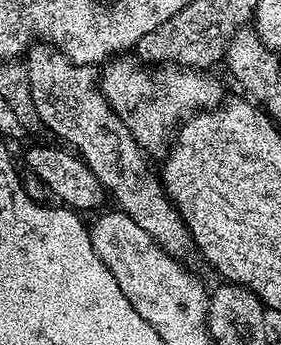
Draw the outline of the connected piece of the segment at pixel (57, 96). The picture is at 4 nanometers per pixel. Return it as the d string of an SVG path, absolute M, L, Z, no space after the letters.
M36 42L27 49L25 53L25 65L28 70L29 86L32 87L33 104L37 108L37 114L40 116L40 122L44 129L51 131L53 135L60 136L64 145L70 146L82 159L88 164L90 170L93 170L93 174L103 183L103 187L106 190L106 195L112 200L115 199L117 203L118 211L123 212L129 218L133 218L133 222L137 222L137 226L141 226L141 230L145 230L149 234L149 238L153 238L153 242L157 242L157 246L161 246L161 250L165 250L171 255L174 260L183 262L186 261L186 256L193 252L193 241L191 238L191 232L185 226L183 216L176 209L174 204L171 203L171 199L168 198L167 193L163 191L163 185L160 177L155 176L147 169L147 164L143 161L145 157L144 151L139 147L133 138L133 134L129 134L129 126L125 126L125 122L121 122L121 118L115 111L109 106L109 102L103 96L103 90L101 87L101 76L97 71L94 64L74 64L63 52L60 52L58 48L52 48L49 44L42 42Z

